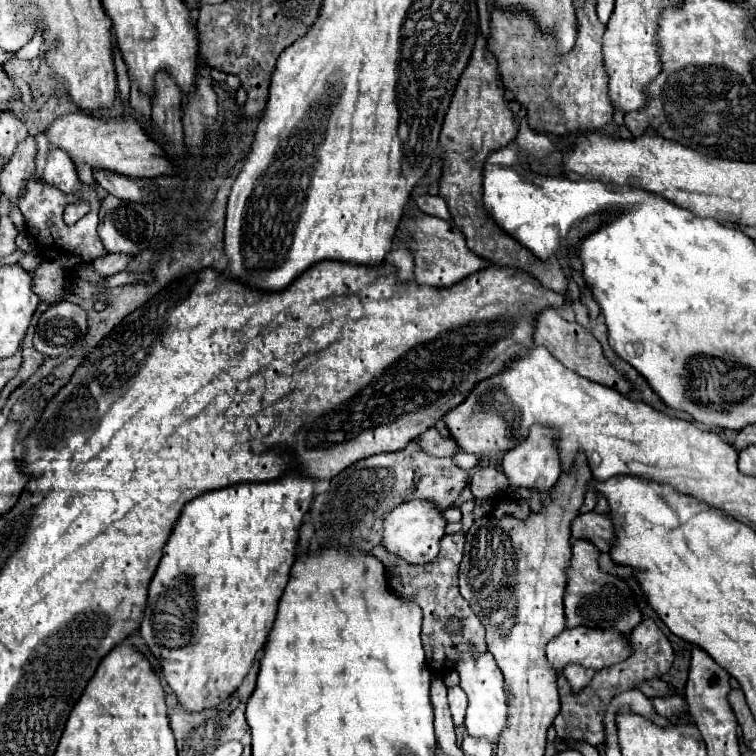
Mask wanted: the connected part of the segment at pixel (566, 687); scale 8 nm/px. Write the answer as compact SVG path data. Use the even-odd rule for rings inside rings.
M647 618L642 621L642 624L638 624L638 628L628 636L628 642L632 646L632 654L620 664L598 670L592 684L586 686L584 690L580 690L578 694L572 692L570 684L566 682L566 678L562 674L558 676L558 694L560 694L560 704L562 704L562 710L554 720L558 740L588 742L592 746L604 744L604 740L606 740L604 714L606 714L606 708L612 702L612 698L620 692L638 688L640 682L660 678L672 666L672 660L674 660L672 646L670 646L668 638L664 636L664 632L658 628L658 624L654 620Z

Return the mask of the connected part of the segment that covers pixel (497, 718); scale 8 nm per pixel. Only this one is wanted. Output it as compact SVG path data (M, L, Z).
M486 652L486 654L462 654L460 662L456 666L456 672L460 674L460 688L468 696L468 712L466 712L466 722L464 722L468 734L472 738L484 738L496 748L500 742L502 730L506 730L508 702L506 702L504 678L494 662L494 656L490 652Z

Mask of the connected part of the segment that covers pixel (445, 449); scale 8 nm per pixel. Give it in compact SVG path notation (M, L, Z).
M430 428L422 436L418 436L418 440L414 440L414 442L418 446L422 446L422 450L426 454L432 454L432 456L452 456L458 450L454 440L452 438L442 438L436 428Z

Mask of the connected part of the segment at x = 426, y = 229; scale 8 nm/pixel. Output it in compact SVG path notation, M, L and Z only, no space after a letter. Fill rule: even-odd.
M422 212L412 220L406 220L406 216L404 216L404 220L396 232L396 240L400 240L402 234L408 234L408 230L412 236L410 248L414 254L414 264L416 264L414 276L416 276L418 284L428 284L434 288L448 288L448 286L460 282L462 278L466 278L470 272L480 272L490 266L488 260L482 260L474 252L468 250L468 246L464 242L464 234L456 226L452 226L452 222L446 222L446 220L440 220L434 216L426 216Z

